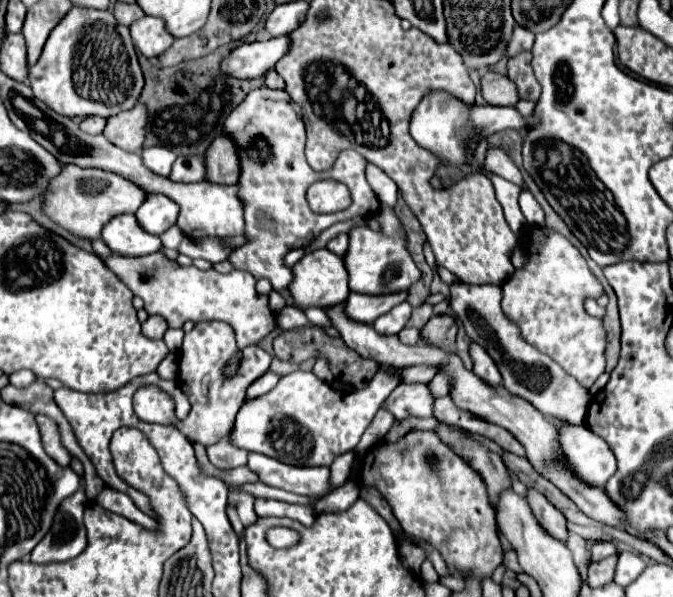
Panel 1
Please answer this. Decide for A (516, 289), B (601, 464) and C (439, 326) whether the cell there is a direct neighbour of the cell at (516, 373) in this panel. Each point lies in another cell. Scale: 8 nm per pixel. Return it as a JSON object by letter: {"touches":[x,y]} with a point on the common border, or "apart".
{"A":{"touches":[535,346]},"B":{"touches":[574,424]},"C":{"touches":[454,317]}}

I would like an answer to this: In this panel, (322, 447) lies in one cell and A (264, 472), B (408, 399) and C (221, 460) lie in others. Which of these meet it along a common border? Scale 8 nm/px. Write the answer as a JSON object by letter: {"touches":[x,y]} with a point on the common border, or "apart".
{"A":{"touches":[285,462]},"B":{"touches":[388,395]},"C":{"touches":[235,445]}}

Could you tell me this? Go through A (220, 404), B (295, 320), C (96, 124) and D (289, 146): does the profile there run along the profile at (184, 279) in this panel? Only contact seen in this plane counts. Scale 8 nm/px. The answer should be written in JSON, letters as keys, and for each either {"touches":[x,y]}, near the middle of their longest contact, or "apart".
{"A":{"touches":[232,330]},"B":{"touches":[274,321]},"C":"apart","D":{"touches":[246,272]}}

